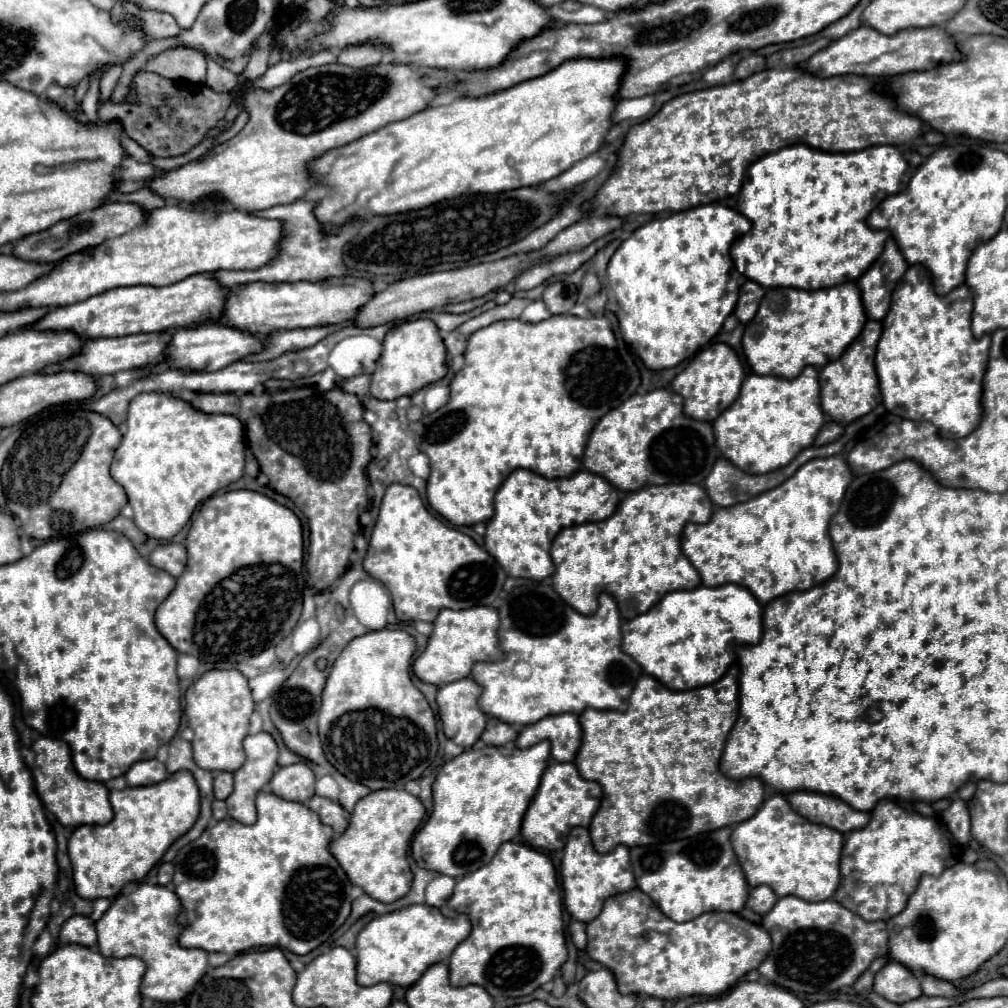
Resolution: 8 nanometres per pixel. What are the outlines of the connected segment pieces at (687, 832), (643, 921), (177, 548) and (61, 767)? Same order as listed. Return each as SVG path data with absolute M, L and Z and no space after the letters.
M732 665L720 681L690 691L670 691L654 677L642 675L632 689L626 711L586 709L580 715L584 737L574 765L584 779L600 783L604 793L600 809L590 823L594 849L598 853L608 853L618 845L658 845L730 827L752 817L764 801L764 783L760 779L732 781L718 769L720 755L736 719L738 665Z
M640 889L608 897L602 913L596 919L592 919L586 925L586 929L588 929L586 953L614 973L620 993L656 997L656 999L678 999L684 995L686 997L722 995L732 985L736 985L748 971L756 969L760 961L764 961L764 957L768 955L768 949L772 947L772 939L768 937L768 933L764 933L762 925L754 925L736 913L712 911L712 913L702 913L692 921L676 923L664 913L660 913L660 909L652 903L652 899Z
M164 543L158 545L150 555L148 563L170 573L172 577L180 577L186 567L186 549L182 543Z
M40 737L34 741L32 751L36 753L36 761L32 767L32 777L36 783L36 791L44 803L44 807L58 817L62 825L78 827L78 825L106 825L114 813L112 805L108 801L108 789L100 781L88 781L82 779L70 757L70 747L68 743L60 739L50 739L50 737Z

